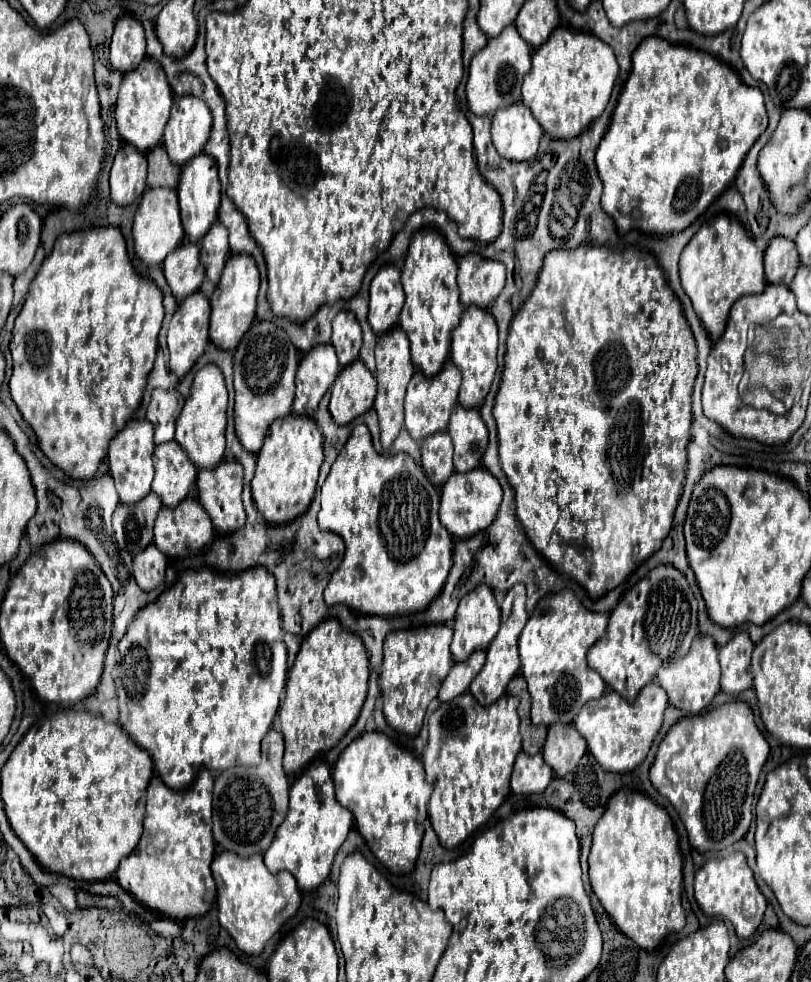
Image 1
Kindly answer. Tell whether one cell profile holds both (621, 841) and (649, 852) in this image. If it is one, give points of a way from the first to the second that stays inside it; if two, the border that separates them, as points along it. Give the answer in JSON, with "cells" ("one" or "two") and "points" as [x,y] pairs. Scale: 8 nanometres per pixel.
{"cells":"one","points":[[635,840]]}

